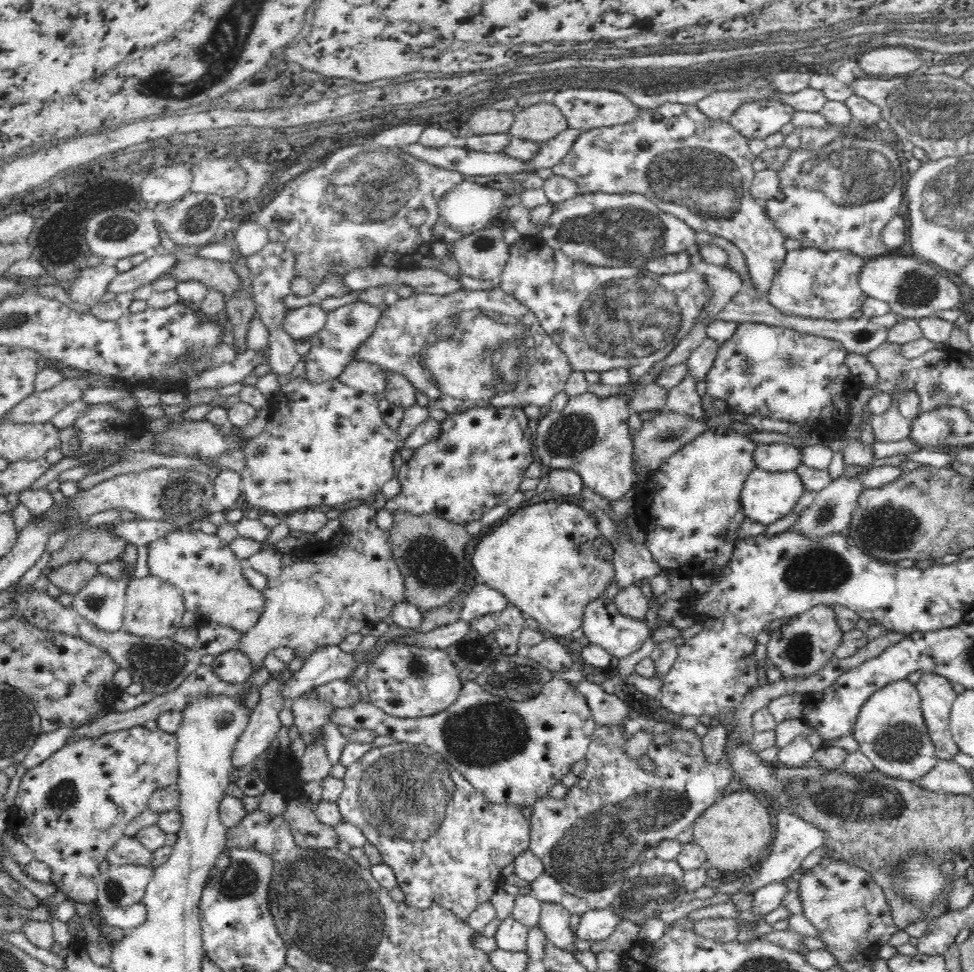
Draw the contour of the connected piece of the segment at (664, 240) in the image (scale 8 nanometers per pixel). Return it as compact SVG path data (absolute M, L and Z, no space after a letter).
M590 192L577 194L560 204L552 204L552 216L540 228L538 238L544 245L561 251L574 261L581 261L591 266L620 267L642 266L654 258L691 251L698 242L699 235L684 220L677 217L677 210L664 212L643 194Z

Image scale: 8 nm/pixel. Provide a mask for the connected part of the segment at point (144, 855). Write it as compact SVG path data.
M124 836L116 842L106 856L106 861L111 866L138 865L147 866L152 862L154 854L146 850L135 837Z

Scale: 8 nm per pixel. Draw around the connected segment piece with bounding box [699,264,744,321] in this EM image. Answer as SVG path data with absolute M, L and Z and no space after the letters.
M708 264L704 273L707 284L711 292L711 300L699 315L700 321L715 321L718 314L732 300L735 294L744 289L740 275L728 266L720 267Z

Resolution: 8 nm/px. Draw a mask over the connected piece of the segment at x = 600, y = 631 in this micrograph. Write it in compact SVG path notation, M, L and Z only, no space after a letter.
M598 596L596 600L592 600L586 610L584 610L584 620L582 620L583 633L590 643L601 646L608 654L618 659L626 658L634 652L640 650L640 646L646 642L646 638L650 636L650 629L645 620L634 620L624 616L618 608L615 607L614 599L606 599Z

